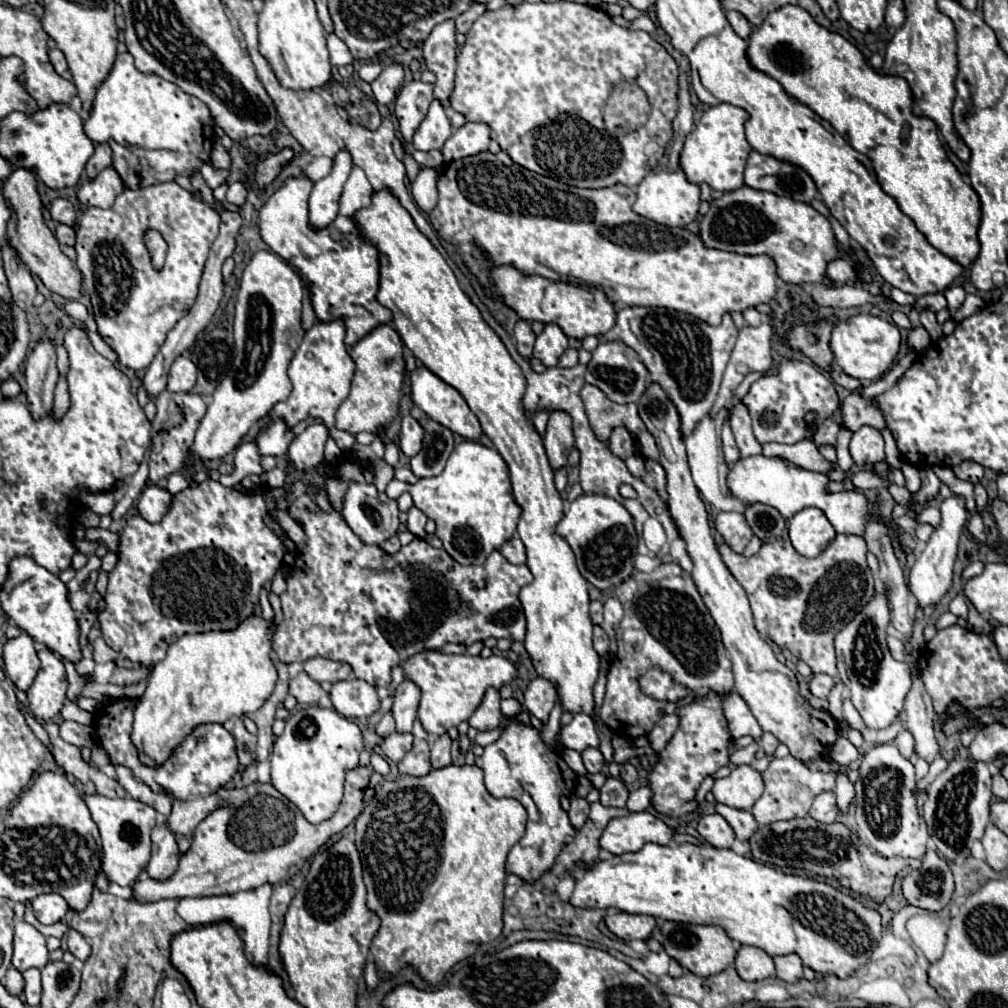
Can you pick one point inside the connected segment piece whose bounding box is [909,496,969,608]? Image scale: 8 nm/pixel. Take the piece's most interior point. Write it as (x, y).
(930, 579)

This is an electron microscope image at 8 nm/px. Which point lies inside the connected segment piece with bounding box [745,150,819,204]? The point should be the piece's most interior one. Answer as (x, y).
(763, 172)

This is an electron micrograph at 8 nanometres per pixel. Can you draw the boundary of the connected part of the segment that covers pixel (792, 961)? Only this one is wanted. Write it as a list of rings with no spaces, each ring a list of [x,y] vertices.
[[[787,954],[787,956],[775,956],[775,976],[783,982],[789,984],[797,984],[803,978],[803,966],[801,966],[801,958],[797,954]]]

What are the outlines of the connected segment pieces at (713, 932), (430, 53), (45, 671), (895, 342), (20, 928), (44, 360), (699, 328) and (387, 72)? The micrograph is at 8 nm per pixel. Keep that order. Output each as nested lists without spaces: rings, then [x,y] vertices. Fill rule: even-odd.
[[[665,920],[661,924],[661,944],[673,960],[677,960],[683,968],[687,968],[697,976],[719,974],[729,966],[729,962],[735,960],[735,948],[731,944],[731,938],[719,926],[697,926]]]
[[[445,20],[427,36],[423,42],[423,58],[427,68],[437,76],[435,80],[435,98],[441,100],[443,106],[449,106],[449,94],[453,90],[455,78],[455,22]]]
[[[41,650],[39,652],[41,668],[27,690],[29,698],[29,710],[33,716],[41,722],[47,722],[55,718],[65,702],[65,690],[67,690],[67,678],[65,678],[65,668],[59,656],[51,650]]]
[[[857,314],[857,316],[851,316],[851,318],[835,324],[829,346],[835,356],[837,366],[845,374],[849,374],[861,382],[871,382],[871,380],[877,380],[881,374],[885,374],[891,368],[891,364],[899,352],[899,344],[901,344],[901,334],[895,324],[881,320],[877,316]]]
[[[19,920],[15,924],[15,952],[13,952],[13,966],[19,972],[25,972],[27,968],[43,970],[49,962],[49,952],[45,946],[45,936],[25,920]]]
[[[39,342],[27,358],[25,366],[25,396],[31,416],[35,420],[45,418],[53,408],[53,390],[57,384],[55,350],[49,342]]]
[[[645,306],[619,308],[615,326],[603,336],[603,340],[621,340],[639,354],[651,372],[651,378],[669,392],[673,404],[677,406],[683,436],[687,436],[705,414],[709,414],[731,350],[735,348],[735,338],[737,328],[733,326],[729,314],[723,316],[719,326],[709,326],[691,314]]]
[[[399,62],[387,64],[383,68],[383,72],[379,74],[379,78],[371,82],[377,102],[381,102],[381,104],[393,102],[397,92],[399,92],[399,88],[401,88],[401,84],[403,84],[403,78],[405,78],[403,64],[399,64]]]

